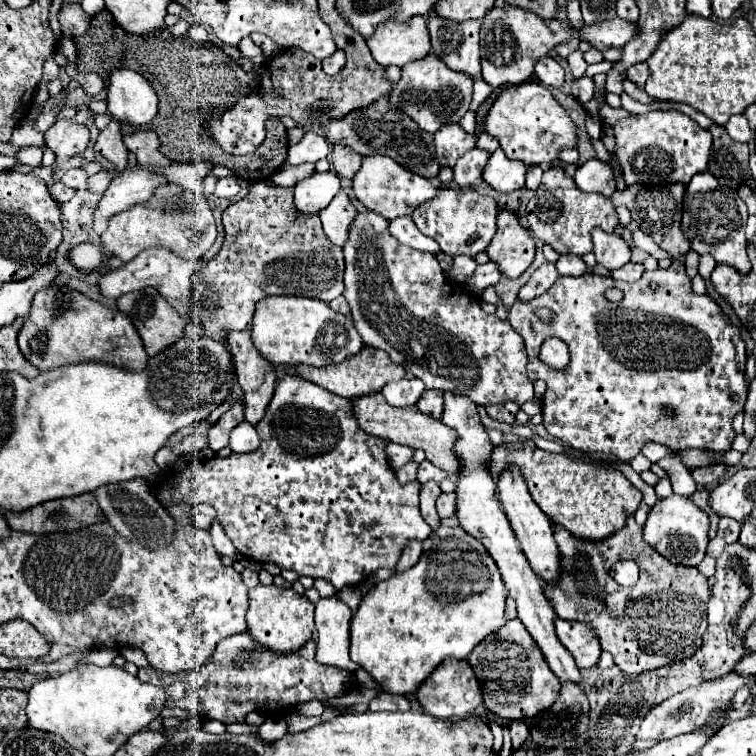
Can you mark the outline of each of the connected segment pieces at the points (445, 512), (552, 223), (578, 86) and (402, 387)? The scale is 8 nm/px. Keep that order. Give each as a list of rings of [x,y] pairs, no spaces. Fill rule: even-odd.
[[[449,492],[449,494],[441,494],[439,498],[437,498],[437,512],[439,512],[439,516],[441,518],[449,518],[449,516],[455,516],[455,500],[457,500],[457,496],[455,496],[455,492]]]
[[[549,166],[543,172],[543,182],[527,204],[527,220],[533,234],[541,238],[545,244],[549,244],[555,252],[577,254],[577,256],[583,256],[593,250],[593,244],[591,244],[593,228],[613,232],[619,224],[613,202],[601,194],[581,192],[575,186],[575,182],[569,176],[565,176],[561,166]]]
[[[577,78],[577,80],[573,80],[573,84],[571,84],[571,94],[575,96],[575,100],[577,102],[581,102],[581,104],[587,104],[591,98],[593,98],[593,92],[595,92],[595,82],[593,82],[593,78]]]
[[[419,378],[413,380],[399,380],[399,382],[389,382],[383,388],[383,396],[391,406],[413,406],[425,390],[425,384]]]

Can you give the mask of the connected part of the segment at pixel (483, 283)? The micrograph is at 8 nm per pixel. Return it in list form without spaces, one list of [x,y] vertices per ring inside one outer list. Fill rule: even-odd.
[[[487,262],[487,264],[483,264],[483,266],[477,266],[477,270],[473,272],[473,276],[471,276],[469,282],[467,282],[467,286],[469,286],[467,290],[469,290],[471,294],[479,296],[485,288],[495,286],[495,284],[499,282],[499,278],[501,278],[501,272],[499,272],[497,264],[493,266],[493,262]]]

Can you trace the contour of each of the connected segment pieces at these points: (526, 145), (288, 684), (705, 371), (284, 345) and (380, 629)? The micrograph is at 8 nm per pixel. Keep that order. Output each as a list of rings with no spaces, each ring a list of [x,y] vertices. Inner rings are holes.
[[[523,82],[501,90],[489,108],[485,132],[499,140],[499,146],[509,160],[521,160],[525,166],[543,162],[555,164],[559,162],[561,150],[577,148],[577,126],[553,98],[553,94],[537,82]]]
[[[247,632],[229,636],[221,644],[217,644],[215,652],[205,662],[205,666],[199,666],[197,670],[181,672],[181,674],[161,674],[159,670],[153,670],[151,666],[147,666],[147,668],[139,668],[139,674],[137,674],[137,678],[141,682],[161,686],[165,690],[167,708],[181,708],[181,710],[187,710],[191,716],[201,716],[203,720],[221,720],[225,724],[245,722],[245,716],[253,710],[257,710],[257,712],[263,710],[263,714],[275,716],[281,710],[295,708],[307,700],[321,700],[325,706],[331,706],[329,700],[343,694],[343,682],[347,676],[349,676],[347,670],[339,670],[335,666],[323,666],[315,660],[315,642],[313,640],[309,640],[301,650],[297,650],[293,654],[279,656],[279,654],[263,648],[261,644],[257,644]]]
[[[675,260],[667,270],[645,272],[637,282],[621,282],[593,272],[577,278],[559,276],[543,296],[537,296],[531,302],[517,300],[509,310],[509,322],[525,340],[529,378],[543,378],[547,382],[547,392],[543,396],[543,426],[553,438],[581,452],[613,454],[621,462],[635,458],[645,442],[665,444],[671,452],[707,448],[721,454],[731,448],[735,438],[731,424],[735,414],[743,410],[749,392],[743,376],[747,362],[745,344],[739,330],[721,312],[715,300],[707,294],[693,294],[683,262]],[[649,282],[657,282],[657,290],[651,290]],[[607,288],[621,288],[625,294],[623,300],[605,300],[603,292]],[[537,308],[549,308],[551,320],[543,322],[537,316]],[[549,336],[557,336],[569,346],[571,364],[563,372],[547,368],[537,358],[543,340]],[[667,408],[673,410],[673,416],[667,414]]]
[[[301,296],[263,298],[255,308],[251,338],[261,356],[275,366],[307,364],[321,368],[343,362],[363,348],[361,336],[357,334],[357,328],[353,326],[353,320],[349,320],[349,316],[331,310],[321,300]]]
[[[439,528],[441,530],[423,542],[425,550],[421,560],[413,568],[401,574],[395,572],[389,580],[375,584],[363,596],[357,612],[351,618],[351,660],[367,670],[369,678],[387,694],[415,692],[445,658],[467,660],[471,650],[483,638],[505,624],[505,584],[485,546],[477,538],[469,536],[463,528]]]

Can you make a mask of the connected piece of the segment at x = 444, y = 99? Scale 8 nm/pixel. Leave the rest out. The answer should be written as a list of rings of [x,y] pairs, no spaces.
[[[429,54],[423,60],[409,62],[401,68],[401,80],[389,92],[389,104],[409,114],[421,126],[421,130],[435,134],[441,126],[457,124],[461,120],[461,116],[469,110],[471,92],[473,80],[461,72],[449,70],[435,54]]]

